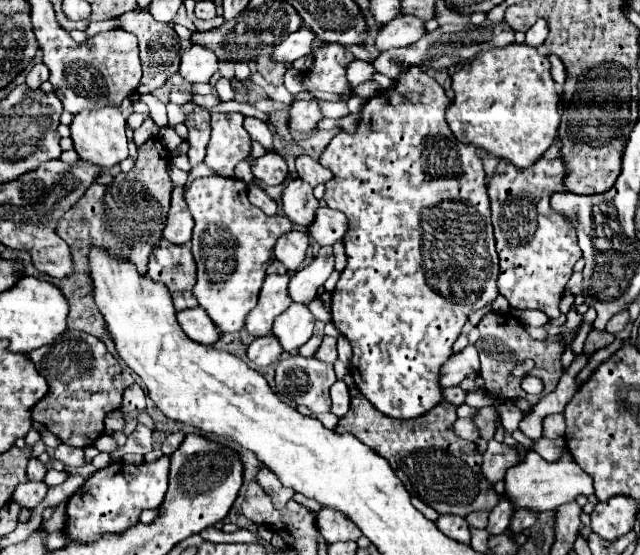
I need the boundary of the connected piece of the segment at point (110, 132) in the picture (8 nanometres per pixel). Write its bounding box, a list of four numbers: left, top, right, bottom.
[70,107,128,167]

